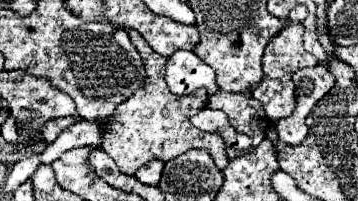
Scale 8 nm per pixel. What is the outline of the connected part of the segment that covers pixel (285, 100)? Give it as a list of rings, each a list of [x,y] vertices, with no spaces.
[[[299,22],[287,24],[287,28],[283,28],[283,32],[279,32],[279,36],[271,40],[271,44],[267,44],[263,56],[263,80],[259,88],[253,92],[253,98],[257,98],[263,104],[265,114],[271,122],[287,118],[295,110],[295,88],[293,88],[291,74],[303,66],[315,66],[315,64],[319,64],[315,56],[311,56],[303,48],[303,24]]]

